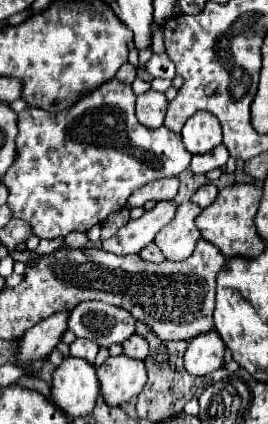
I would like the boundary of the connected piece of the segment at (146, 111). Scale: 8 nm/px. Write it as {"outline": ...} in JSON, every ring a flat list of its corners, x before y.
{"outline":[[148,90,136,98,136,118,146,128,158,128,164,122,168,100,162,92]]}

